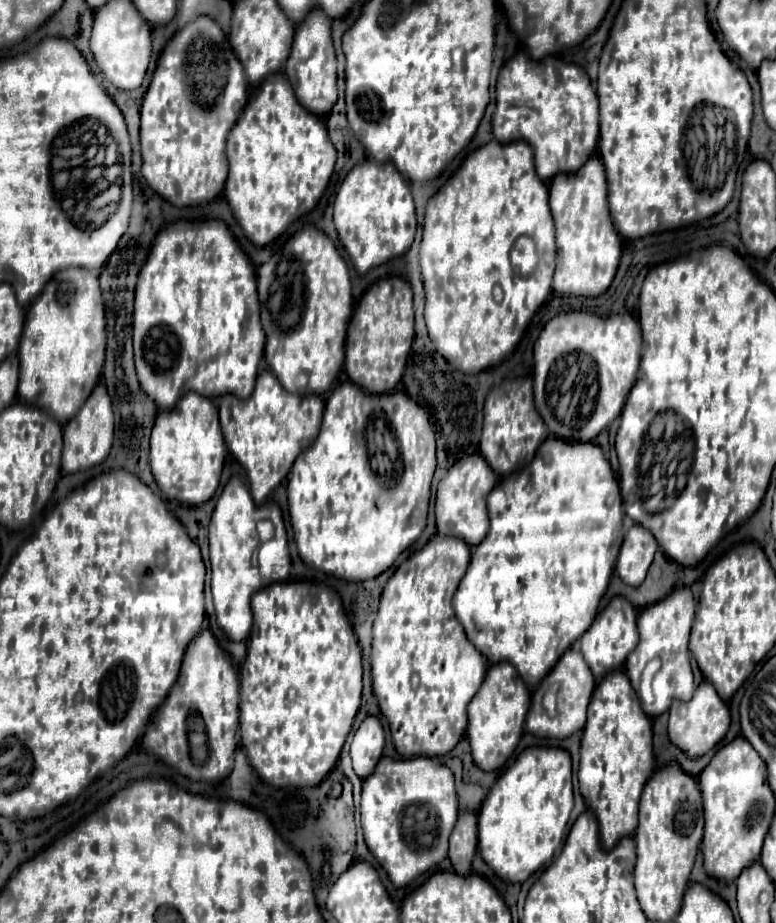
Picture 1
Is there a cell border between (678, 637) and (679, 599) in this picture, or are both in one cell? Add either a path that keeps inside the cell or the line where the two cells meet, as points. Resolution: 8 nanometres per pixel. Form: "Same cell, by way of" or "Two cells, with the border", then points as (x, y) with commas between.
Same cell, by way of (681, 634)

